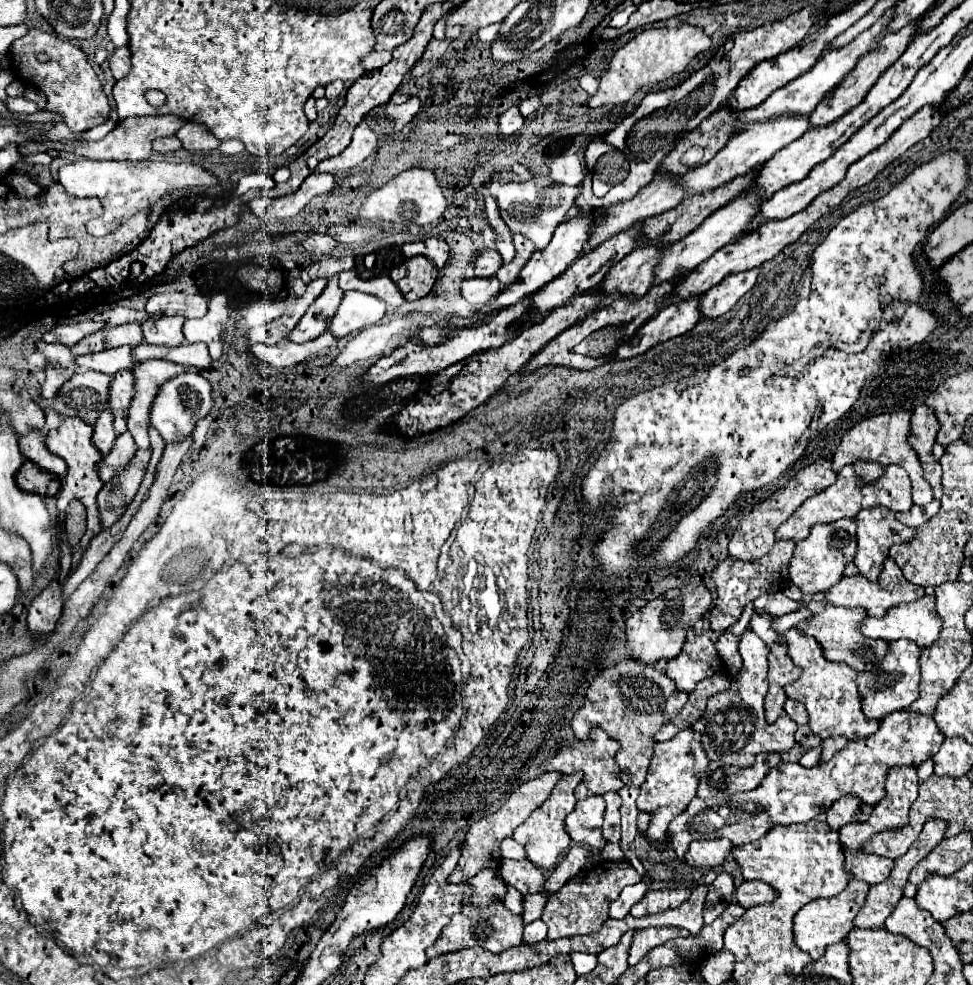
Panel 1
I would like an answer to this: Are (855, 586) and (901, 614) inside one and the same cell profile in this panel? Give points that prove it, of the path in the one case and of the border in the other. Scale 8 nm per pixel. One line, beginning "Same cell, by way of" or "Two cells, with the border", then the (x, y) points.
Two cells, with the border (867, 616), (882, 618), (884, 615), (886, 615), (886, 611), (889, 611), (896, 605), (913, 603), (914, 601), (921, 599), (925, 595)

